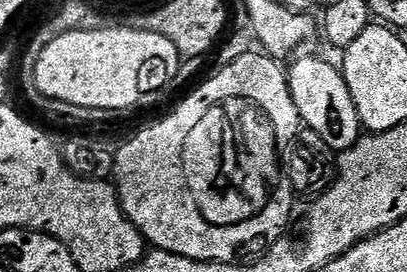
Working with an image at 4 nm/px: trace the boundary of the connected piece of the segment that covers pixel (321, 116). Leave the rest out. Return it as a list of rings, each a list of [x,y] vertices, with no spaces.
[[[298,57],[290,62],[292,65],[291,69],[289,65],[287,82],[291,88],[293,103],[299,112],[300,122],[317,131],[332,151],[352,149],[359,142],[361,126],[353,95],[349,95],[349,87],[345,83],[340,66],[330,65],[319,57]]]

